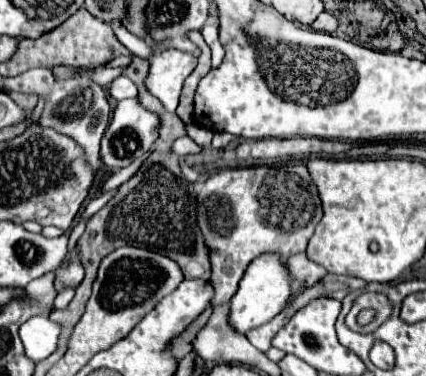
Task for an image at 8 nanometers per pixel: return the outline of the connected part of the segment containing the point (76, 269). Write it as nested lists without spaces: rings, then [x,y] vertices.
[[[74,251],[70,265],[56,271],[56,291],[60,291],[64,285],[78,287],[78,283],[82,281],[82,277],[84,277],[84,269],[82,269],[82,265],[80,265],[78,251]]]

